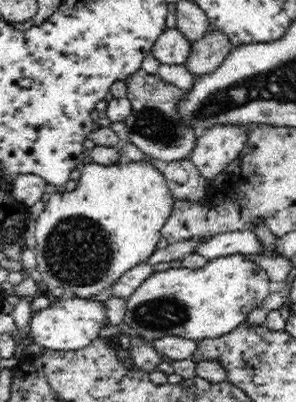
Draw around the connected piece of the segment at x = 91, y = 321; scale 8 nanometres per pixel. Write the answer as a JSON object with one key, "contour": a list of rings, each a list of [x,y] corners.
{"contour":[[[66,296],[57,302],[51,303],[47,309],[37,311],[31,317],[31,323],[26,328],[28,342],[39,343],[47,349],[63,351],[86,348],[99,337],[99,330],[109,324],[107,310],[103,301],[89,298]]]}

